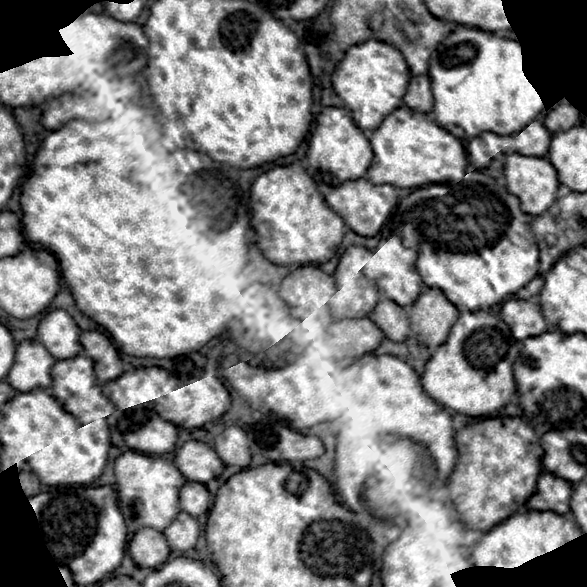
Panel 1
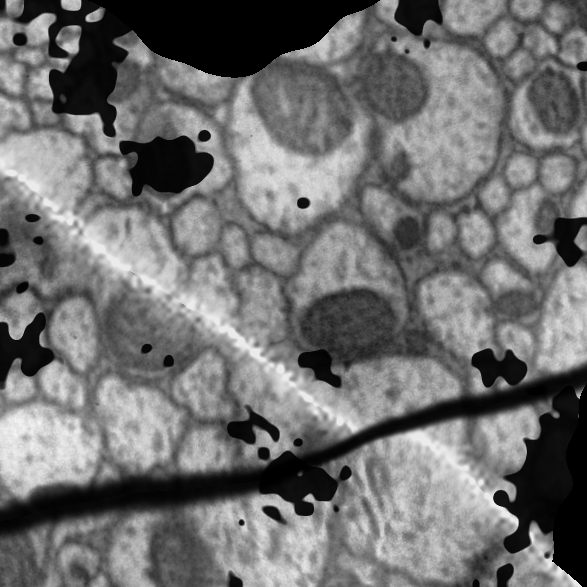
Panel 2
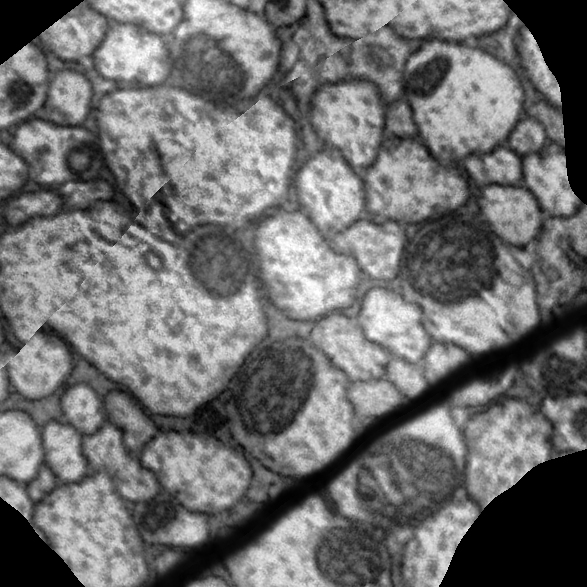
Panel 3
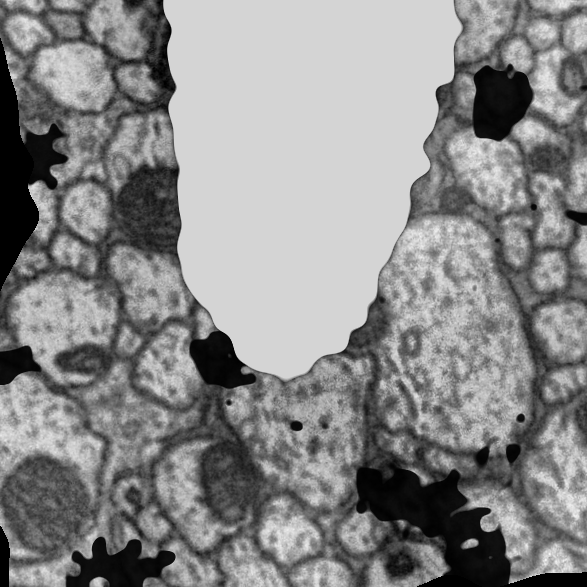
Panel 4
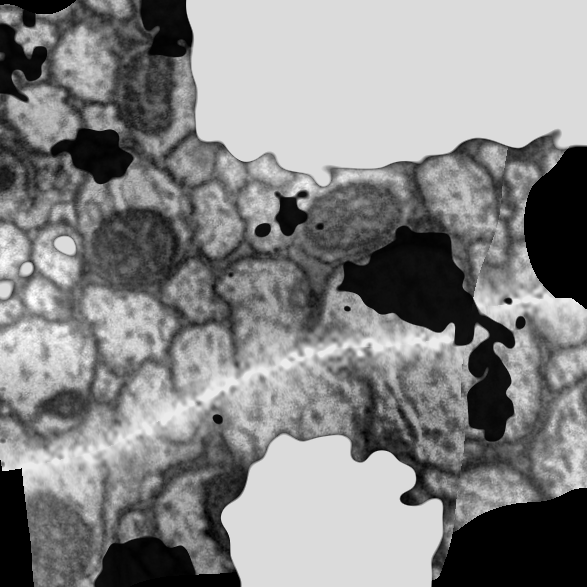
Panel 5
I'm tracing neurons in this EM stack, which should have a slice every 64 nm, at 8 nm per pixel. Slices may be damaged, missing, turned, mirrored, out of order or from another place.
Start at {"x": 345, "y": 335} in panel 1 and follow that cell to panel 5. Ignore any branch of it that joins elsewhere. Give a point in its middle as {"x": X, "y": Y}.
{"x": 268, "y": 165}

